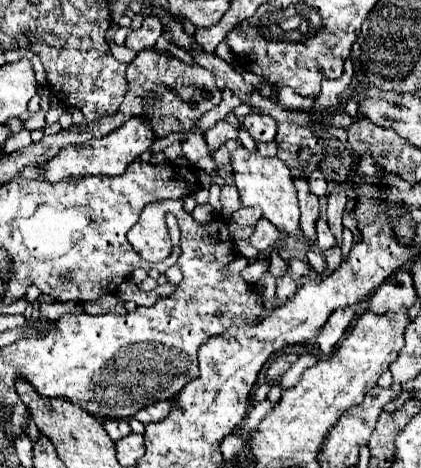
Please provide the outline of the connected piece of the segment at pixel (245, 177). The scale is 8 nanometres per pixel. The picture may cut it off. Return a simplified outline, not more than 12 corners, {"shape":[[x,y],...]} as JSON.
{"shape":[[246,148],[232,154],[242,206],[258,204],[280,232],[298,236],[288,166]]}

